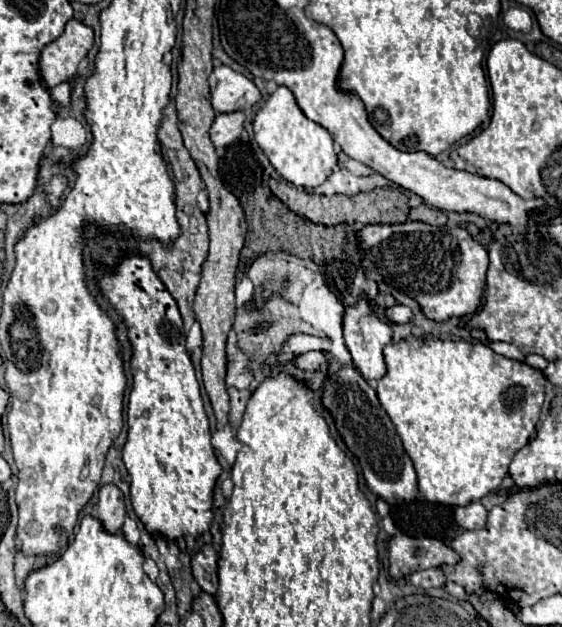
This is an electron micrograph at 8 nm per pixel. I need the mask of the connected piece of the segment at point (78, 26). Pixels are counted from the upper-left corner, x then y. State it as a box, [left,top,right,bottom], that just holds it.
[39,21,93,89]

